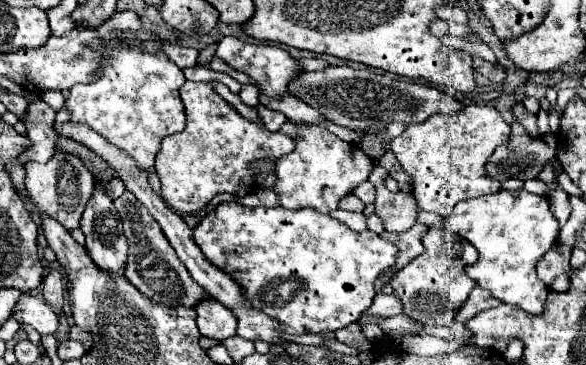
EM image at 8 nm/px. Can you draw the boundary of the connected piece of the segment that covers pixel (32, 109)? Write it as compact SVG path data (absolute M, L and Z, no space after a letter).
M37 100L37 102L29 102L27 114L23 114L23 118L31 146L19 158L23 160L23 164L27 160L35 160L35 162L49 160L55 154L55 132L53 132L55 110L49 108L43 100Z

